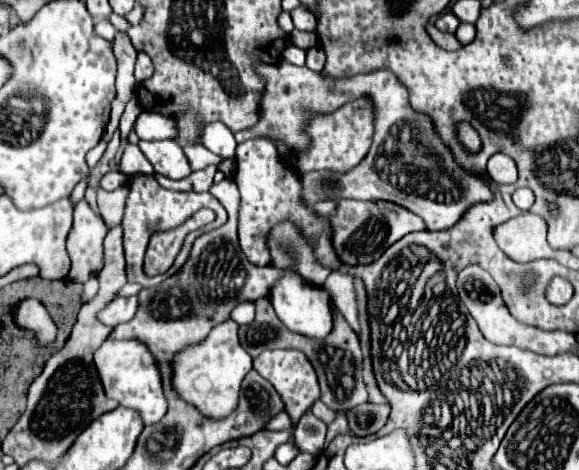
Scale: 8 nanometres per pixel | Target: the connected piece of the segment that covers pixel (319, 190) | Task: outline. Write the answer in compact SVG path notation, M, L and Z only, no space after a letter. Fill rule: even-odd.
M286 60L278 66L258 64L256 70L268 82L266 94L262 98L260 120L254 128L236 132L236 142L268 138L274 144L284 140L294 152L300 148L306 150L306 146L310 146L308 136L304 134L306 120L312 120L316 114L336 112L348 100L368 98L372 102L374 136L366 158L346 174L336 174L332 170L300 174L302 194L310 194L312 198L322 200L354 198L364 202L394 202L394 196L398 202L400 196L400 206L420 216L426 222L426 230L450 228L454 222L458 222L468 206L492 198L484 178L464 172L452 160L450 150L432 136L430 118L412 112L408 104L408 90L398 82L398 78L394 78L394 74L388 74L388 70L376 70L344 80L324 80L318 72L312 72L306 66L294 66Z

